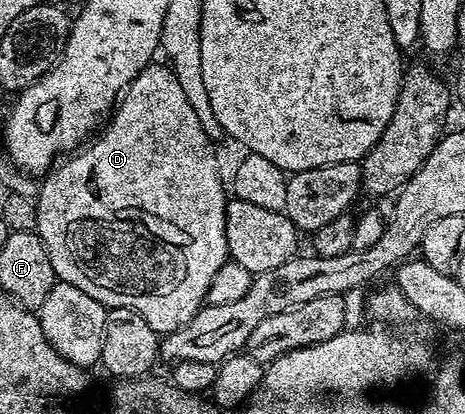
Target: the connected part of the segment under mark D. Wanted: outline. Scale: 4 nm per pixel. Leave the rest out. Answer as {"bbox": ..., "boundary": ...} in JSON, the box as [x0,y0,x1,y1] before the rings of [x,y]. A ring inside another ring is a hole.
{"bbox":[35,63,230,335],"boundary":[[[159,63],[147,65],[132,80],[131,87],[125,89],[123,97],[118,102],[118,108],[113,112],[99,136],[87,147],[81,148],[79,152],[72,155],[77,155],[77,157],[69,156],[67,158],[69,161],[65,165],[57,164],[54,171],[43,178],[44,186],[36,197],[38,223],[35,232],[39,233],[50,255],[50,267],[54,267],[57,278],[78,287],[78,291],[86,291],[86,295],[98,299],[108,309],[138,311],[138,315],[142,315],[142,319],[146,319],[146,323],[150,323],[150,327],[158,335],[173,333],[186,323],[190,323],[190,319],[194,319],[197,311],[204,308],[210,291],[210,283],[214,283],[214,275],[218,275],[218,269],[230,259],[226,243],[226,211],[230,197],[226,192],[226,181],[220,177],[216,162],[216,148],[217,146],[206,137],[205,131],[202,131],[198,116],[190,107],[190,102],[186,99],[181,84],[178,83],[175,71],[164,63],[163,65]]]}

